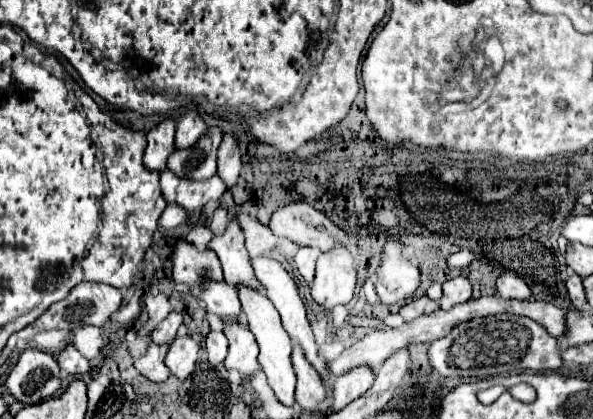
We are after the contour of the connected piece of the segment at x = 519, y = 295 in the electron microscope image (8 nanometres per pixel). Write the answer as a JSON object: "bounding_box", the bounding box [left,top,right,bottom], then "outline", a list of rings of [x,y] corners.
{"bounding_box":[496,271,532,299],"outline":[[[502,271],[496,279],[496,289],[502,299],[530,299],[532,297],[528,285],[514,271]]]}

